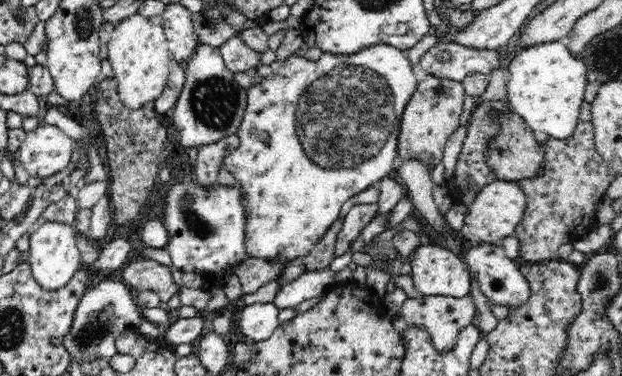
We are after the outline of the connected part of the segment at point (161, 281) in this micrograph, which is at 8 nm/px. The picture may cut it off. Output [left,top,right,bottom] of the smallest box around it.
[122,259,177,303]

